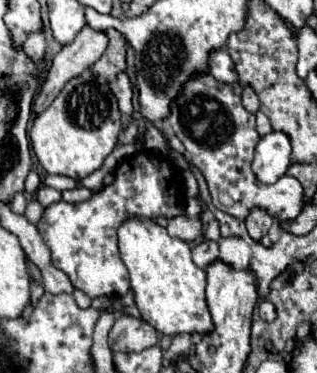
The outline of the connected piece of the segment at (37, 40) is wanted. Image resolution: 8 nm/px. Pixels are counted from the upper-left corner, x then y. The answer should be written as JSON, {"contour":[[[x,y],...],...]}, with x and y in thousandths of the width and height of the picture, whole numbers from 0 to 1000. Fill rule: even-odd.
{"contour":[[[98,91],[85,102],[85,113],[73,118],[79,150],[91,161],[110,161],[110,172],[142,150],[142,129],[148,129],[148,118],[142,118],[142,97],[136,91]]]}

